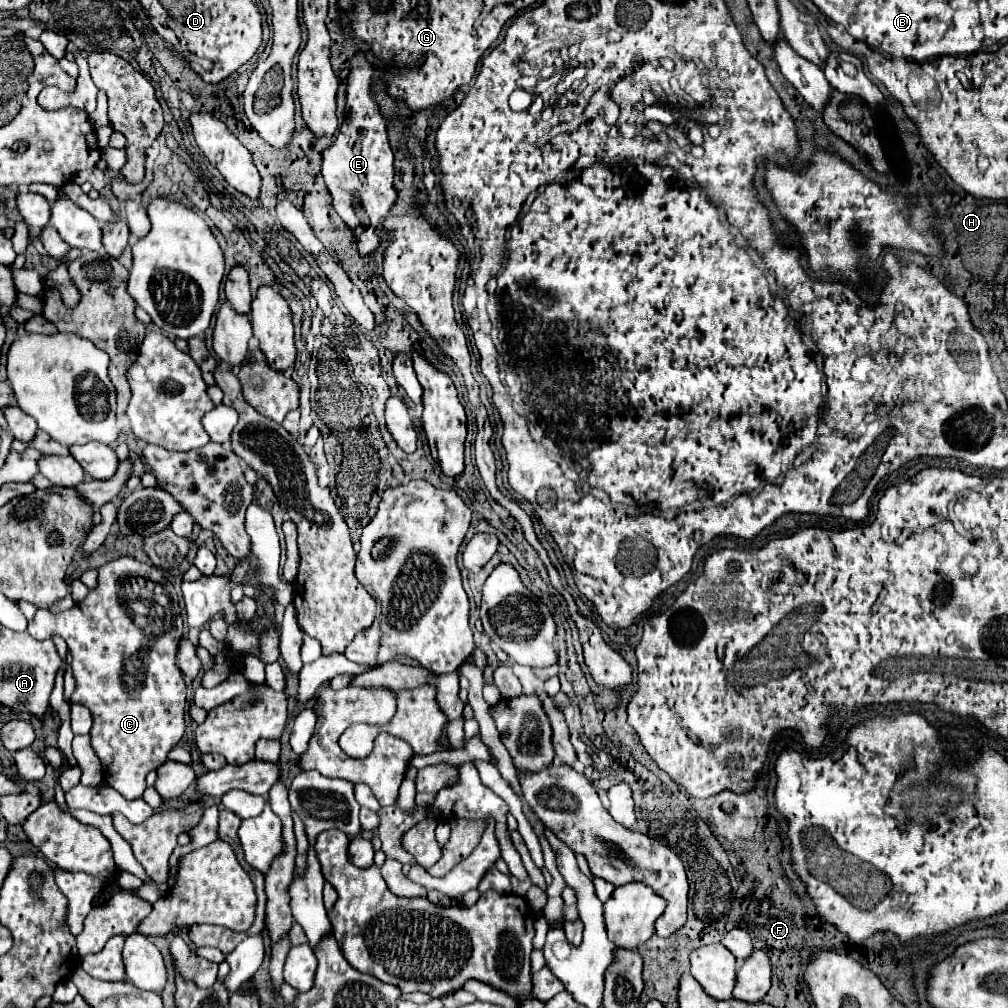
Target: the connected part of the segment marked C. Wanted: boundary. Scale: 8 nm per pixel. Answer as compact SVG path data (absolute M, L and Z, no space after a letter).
M117 558L99 568L99 584L87 598L71 608L53 615L48 609L37 610L27 632L37 640L61 636L73 654L73 674L77 690L73 702L91 710L93 728L91 744L103 764L103 780L125 798L133 800L143 794L145 776L167 760L169 750L185 732L185 682L175 666L177 644L183 636L179 598L173 584L155 568L133 558Z

